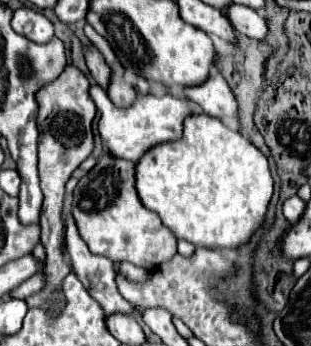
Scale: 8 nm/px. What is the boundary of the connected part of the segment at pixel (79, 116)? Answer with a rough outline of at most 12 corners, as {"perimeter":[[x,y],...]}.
{"perimeter":[[66,65],[38,89],[40,225],[46,289],[28,307],[62,305],[64,183],[92,153],[96,105]]}

